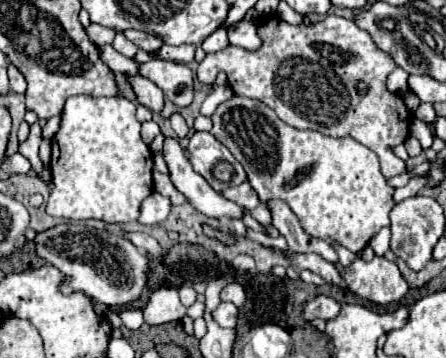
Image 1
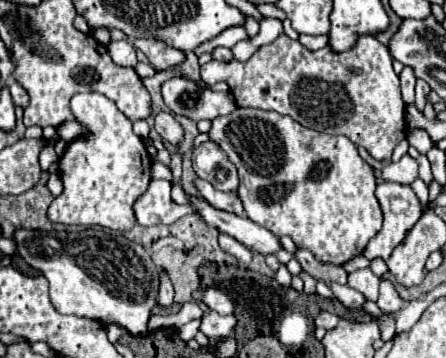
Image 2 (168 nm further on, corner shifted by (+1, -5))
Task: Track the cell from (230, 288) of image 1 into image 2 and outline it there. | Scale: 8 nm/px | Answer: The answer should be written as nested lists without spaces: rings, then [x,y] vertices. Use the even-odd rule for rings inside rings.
[[[216,287],[202,289],[202,301],[208,305],[208,309],[212,309],[220,315],[232,315],[232,311],[234,311],[234,303],[228,299],[226,293],[222,293]]]

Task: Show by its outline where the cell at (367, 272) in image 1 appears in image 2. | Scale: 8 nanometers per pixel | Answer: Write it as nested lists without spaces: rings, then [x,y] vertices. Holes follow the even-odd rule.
[[[382,279],[382,283],[380,283],[378,307],[380,307],[384,313],[390,313],[390,315],[394,315],[394,313],[398,313],[398,311],[402,309],[402,305],[404,305],[404,301],[402,301],[402,299],[400,299],[400,295],[396,293],[394,285],[392,285],[390,281]]]

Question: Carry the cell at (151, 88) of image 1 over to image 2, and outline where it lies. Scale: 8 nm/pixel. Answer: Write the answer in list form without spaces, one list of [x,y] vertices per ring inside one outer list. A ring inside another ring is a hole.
[[[158,113],[154,127],[156,127],[156,131],[160,133],[160,137],[166,139],[168,143],[172,143],[174,147],[178,147],[180,141],[184,139],[184,129],[182,129],[182,125],[174,119],[174,115]]]

